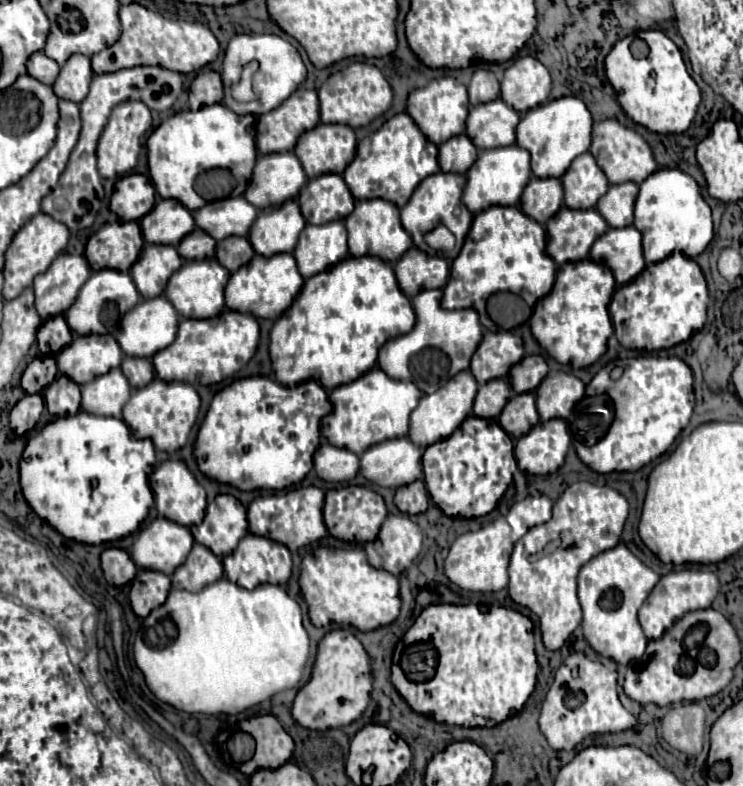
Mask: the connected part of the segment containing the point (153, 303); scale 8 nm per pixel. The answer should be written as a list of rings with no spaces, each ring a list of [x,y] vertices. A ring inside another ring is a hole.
[[[155,297],[155,299],[145,299],[141,303],[137,303],[123,319],[121,319],[121,327],[119,327],[119,335],[117,343],[123,349],[125,355],[135,355],[135,357],[153,357],[157,351],[161,351],[163,347],[171,345],[175,341],[177,335],[177,325],[179,325],[179,315],[177,311],[171,307],[171,303],[167,303],[165,297]]]

